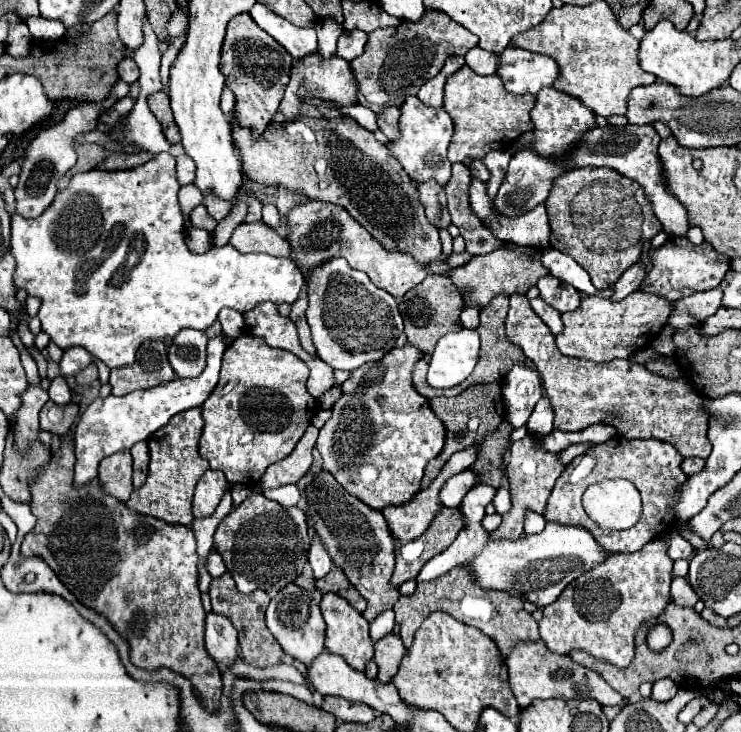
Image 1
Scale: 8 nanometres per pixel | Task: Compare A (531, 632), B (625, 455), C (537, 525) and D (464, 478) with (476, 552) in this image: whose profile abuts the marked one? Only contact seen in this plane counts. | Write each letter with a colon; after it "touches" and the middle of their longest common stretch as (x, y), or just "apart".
A: touches (474, 581)
B: touches (587, 530)
C: touches (536, 532)
D: touches (465, 494)

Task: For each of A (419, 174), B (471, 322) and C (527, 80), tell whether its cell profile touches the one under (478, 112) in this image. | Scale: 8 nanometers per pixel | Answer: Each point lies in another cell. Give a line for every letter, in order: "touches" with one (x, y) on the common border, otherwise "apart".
A: touches (451, 135)
B: apart
C: touches (512, 92)

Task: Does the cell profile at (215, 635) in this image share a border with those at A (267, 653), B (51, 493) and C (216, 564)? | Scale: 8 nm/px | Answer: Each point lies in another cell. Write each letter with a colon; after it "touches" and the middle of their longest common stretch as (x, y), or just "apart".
A: touches (233, 626)
B: touches (205, 647)
C: apart

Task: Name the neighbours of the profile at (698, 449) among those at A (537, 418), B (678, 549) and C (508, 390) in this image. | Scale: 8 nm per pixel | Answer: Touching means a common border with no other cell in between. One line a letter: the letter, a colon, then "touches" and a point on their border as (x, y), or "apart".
A: touches (553, 409)
B: apart
C: touches (539, 375)

